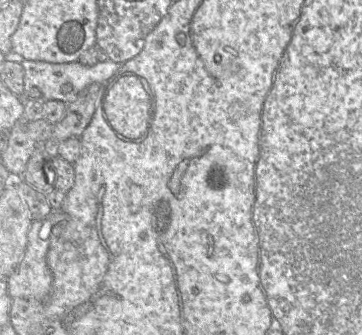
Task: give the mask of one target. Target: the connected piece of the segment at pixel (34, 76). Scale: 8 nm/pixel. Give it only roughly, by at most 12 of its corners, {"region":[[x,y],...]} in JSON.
{"region":[[108,59],[22,60],[23,102],[37,87],[45,101],[70,103],[92,83],[105,84],[120,68]]}

